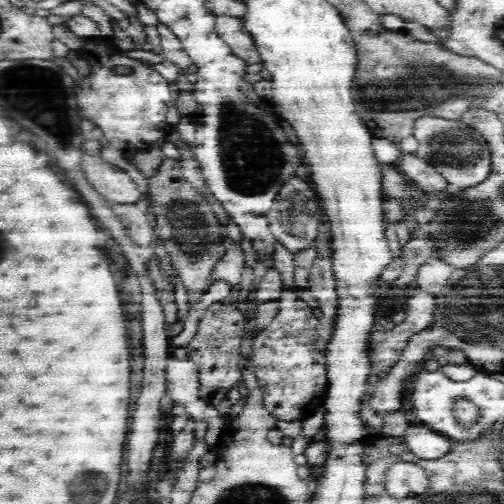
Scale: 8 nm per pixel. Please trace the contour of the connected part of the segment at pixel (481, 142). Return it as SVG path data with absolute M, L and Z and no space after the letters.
M422 116L416 120L412 136L418 142L418 150L414 154L420 160L426 160L436 172L440 172L454 190L466 190L478 186L492 172L490 146L486 138L462 122Z

